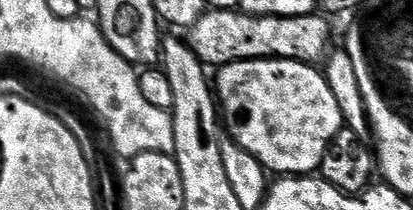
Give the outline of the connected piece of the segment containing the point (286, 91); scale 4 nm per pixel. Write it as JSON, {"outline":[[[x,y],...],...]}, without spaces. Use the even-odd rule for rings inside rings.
{"outline":[[[269,57],[262,61],[235,61],[229,65],[222,65],[219,66],[217,73],[220,74],[214,77],[214,92],[218,98],[218,108],[222,114],[222,125],[227,136],[235,141],[238,147],[242,147],[242,151],[250,151],[250,155],[254,155],[254,159],[258,159],[258,163],[262,163],[264,168],[272,175],[303,177],[315,174],[319,170],[330,143],[340,134],[340,130],[345,128],[345,124],[342,111],[338,107],[338,99],[334,99],[334,91],[330,91],[328,78],[317,66]]]}

